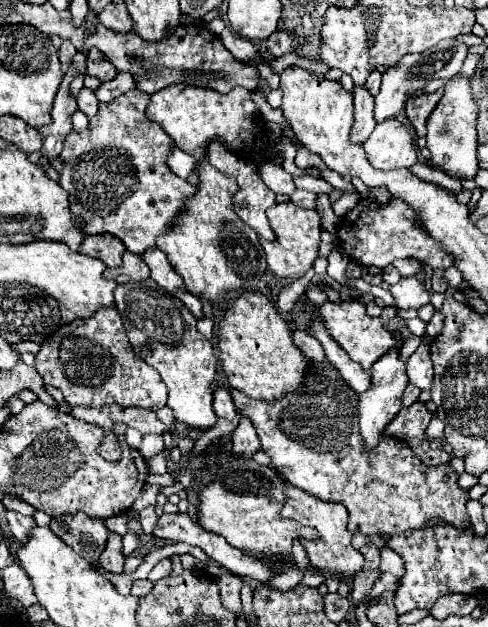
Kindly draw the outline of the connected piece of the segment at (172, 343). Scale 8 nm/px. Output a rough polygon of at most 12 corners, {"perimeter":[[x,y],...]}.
{"perimeter":[[152,278],[118,284],[134,352],[168,386],[178,422],[216,422],[216,356]]}

